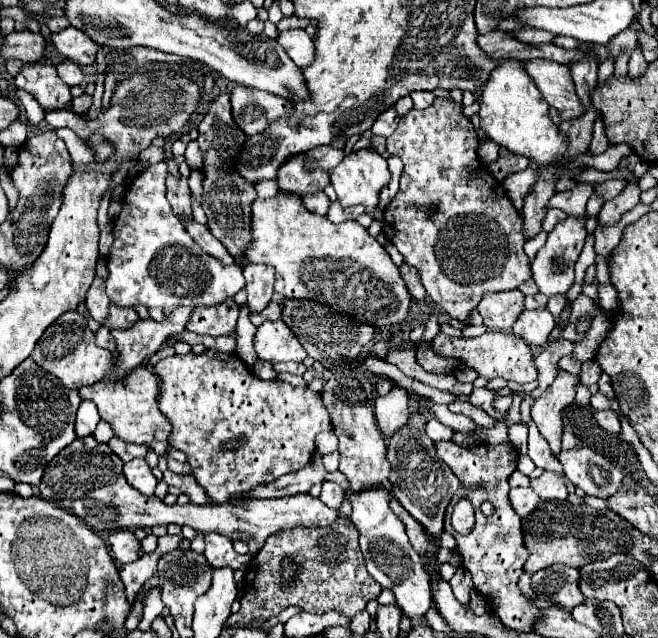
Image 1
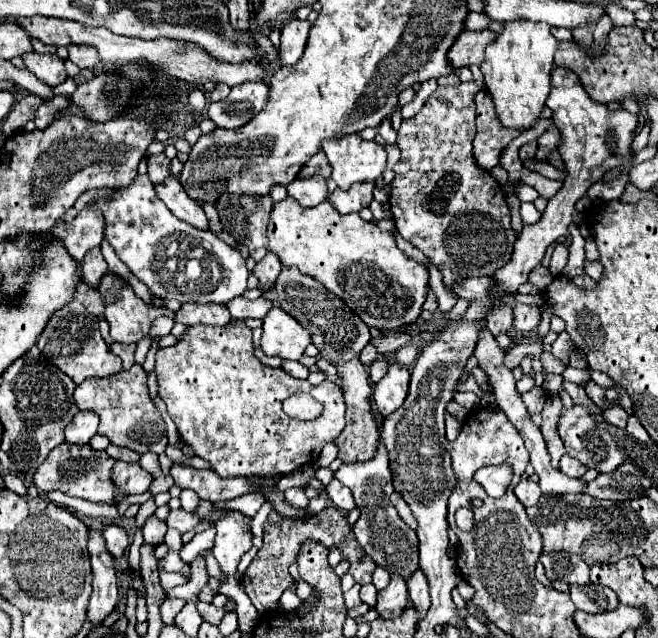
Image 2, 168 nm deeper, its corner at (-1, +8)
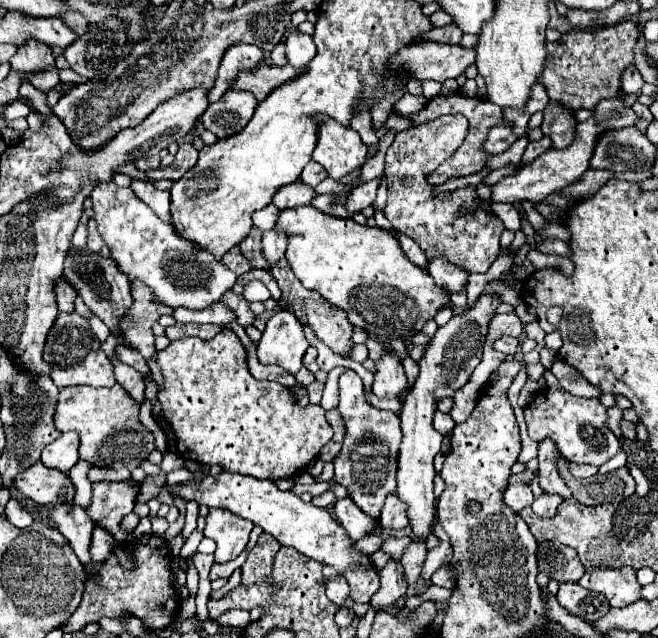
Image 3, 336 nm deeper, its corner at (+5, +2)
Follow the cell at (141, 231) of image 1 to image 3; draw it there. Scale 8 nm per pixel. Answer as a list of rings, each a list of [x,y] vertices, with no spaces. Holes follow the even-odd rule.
[[[105,181],[93,189],[91,201],[97,229],[109,245],[111,257],[117,259],[119,269],[129,277],[129,281],[139,279],[149,285],[161,303],[187,309],[207,309],[209,305],[219,303],[223,293],[235,285],[237,275],[233,271],[215,261],[211,253],[205,253],[179,237],[175,229],[161,221],[137,195],[133,195],[129,187],[123,189],[113,181]]]

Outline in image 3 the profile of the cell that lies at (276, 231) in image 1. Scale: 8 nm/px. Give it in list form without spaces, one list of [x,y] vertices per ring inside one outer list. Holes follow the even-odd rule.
[[[295,207],[295,209],[285,209],[279,215],[277,227],[283,229],[289,237],[289,247],[287,247],[287,261],[297,275],[297,279],[307,287],[315,289],[327,299],[331,305],[337,305],[339,309],[345,309],[349,315],[349,321],[355,327],[363,327],[371,333],[375,339],[397,339],[397,337],[411,337],[421,331],[421,327],[429,321],[435,319],[437,311],[447,307],[451,303],[451,295],[445,293],[445,289],[437,289],[435,281],[429,277],[429,273],[417,265],[413,265],[399,241],[379,229],[379,227],[369,227],[369,225],[359,225],[353,219],[337,219],[329,217],[317,209],[309,207]]]

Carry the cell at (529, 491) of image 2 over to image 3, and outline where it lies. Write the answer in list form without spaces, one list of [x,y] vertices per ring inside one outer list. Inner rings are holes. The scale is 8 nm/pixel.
[[[515,483],[515,485],[509,485],[503,491],[503,501],[513,511],[521,511],[521,509],[525,509],[525,507],[529,507],[533,503],[533,493],[531,493],[529,485]]]

